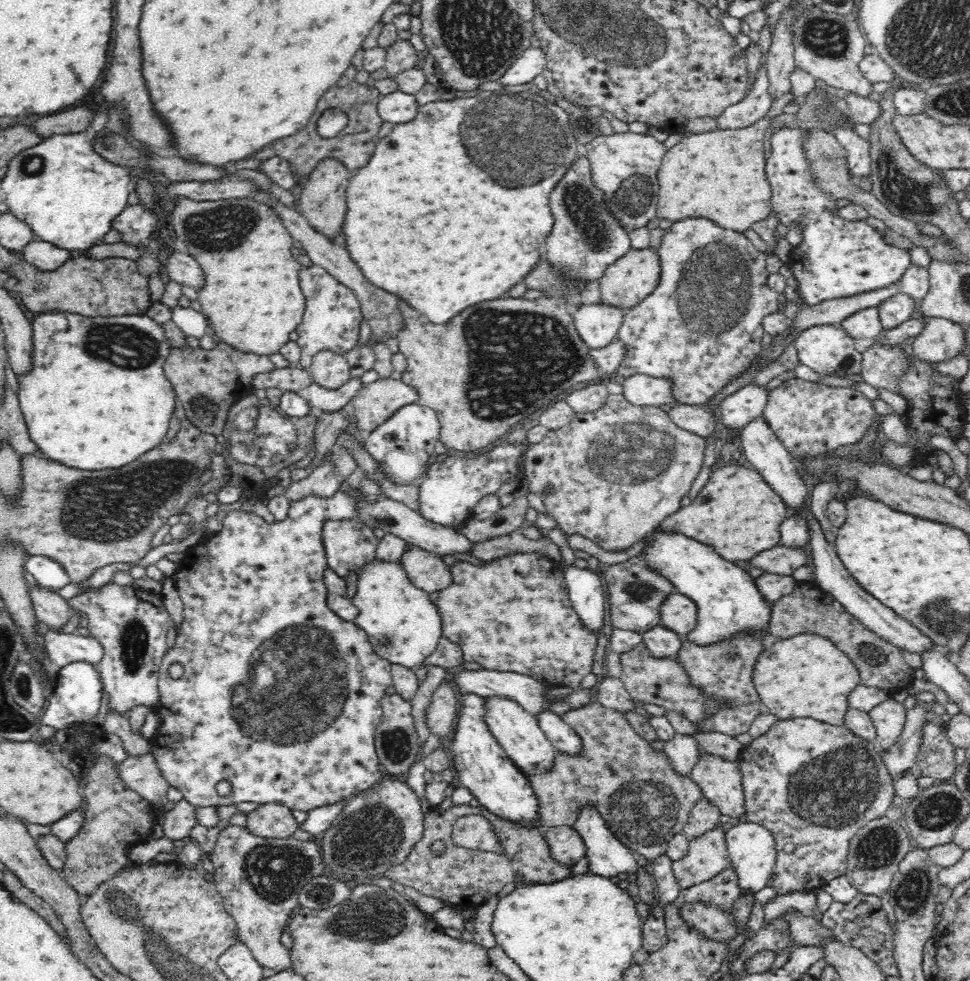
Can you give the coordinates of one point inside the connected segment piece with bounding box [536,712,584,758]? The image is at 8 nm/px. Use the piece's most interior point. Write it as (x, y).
(563, 737)

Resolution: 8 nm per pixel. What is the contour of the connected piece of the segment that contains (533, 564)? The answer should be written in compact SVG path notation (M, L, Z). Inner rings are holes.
M512 552L506 558L486 561L482 565L457 561L450 569L452 584L430 596L441 612L443 636L460 644L466 662L478 662L490 671L525 673L544 685L561 689L581 687L582 680L592 670L598 634L573 608L558 563L537 554Z

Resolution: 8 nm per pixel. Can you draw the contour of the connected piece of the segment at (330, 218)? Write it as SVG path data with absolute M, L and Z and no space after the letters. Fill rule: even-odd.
M323 157L318 161L312 172L304 178L302 192L300 192L300 209L305 220L316 230L328 236L332 242L342 232L342 222L346 217L347 188L352 175L341 160L334 157Z

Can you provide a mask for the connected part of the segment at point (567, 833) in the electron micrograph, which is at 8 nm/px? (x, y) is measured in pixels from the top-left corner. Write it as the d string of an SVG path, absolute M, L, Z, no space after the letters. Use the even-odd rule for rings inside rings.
M573 825L549 826L542 830L550 847L550 854L562 864L576 864L586 855L582 835Z

